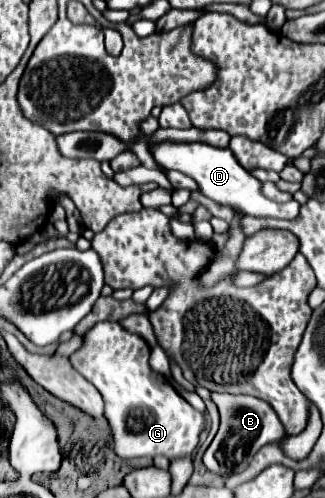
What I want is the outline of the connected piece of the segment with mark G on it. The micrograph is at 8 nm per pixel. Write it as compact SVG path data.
M99 322L83 336L83 346L71 356L71 364L101 392L105 400L105 418L109 420L115 454L119 458L167 456L169 460L173 460L191 456L195 452L199 444L199 434L205 426L205 416L189 402L185 402L165 376L151 370L149 346L141 336L125 330L119 322Z

